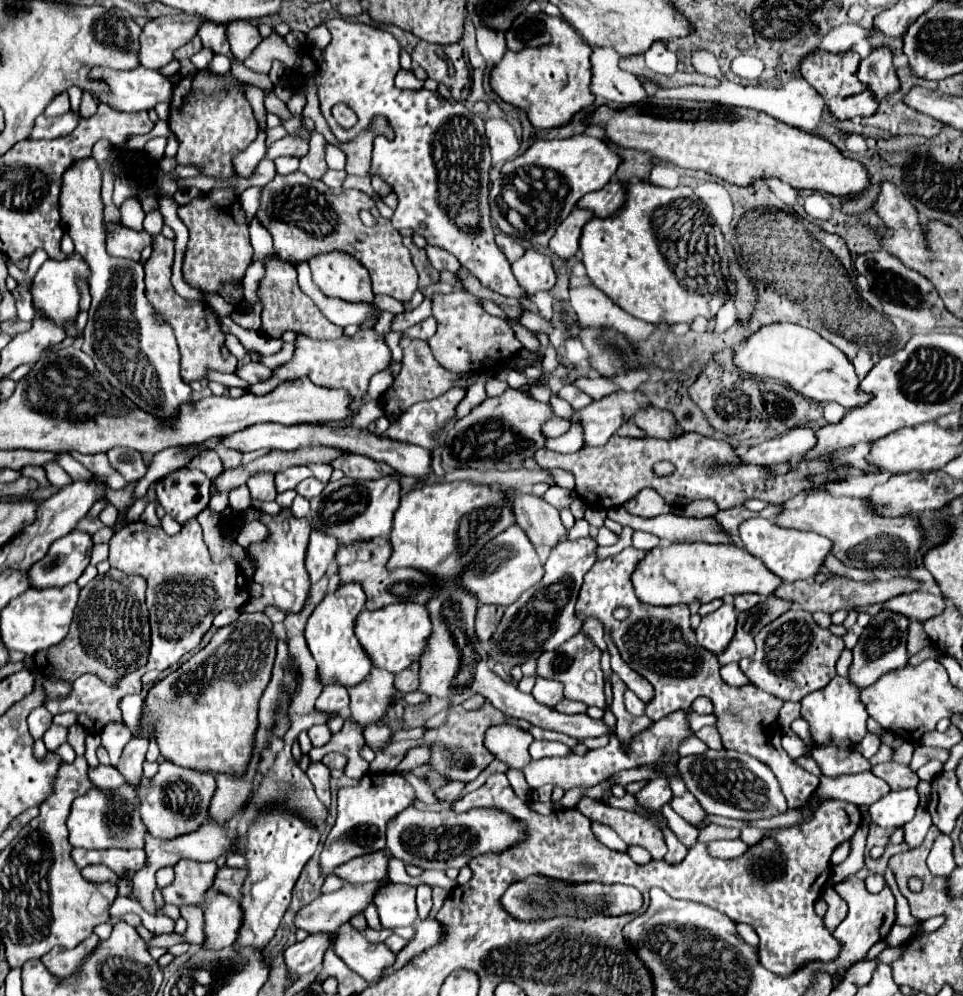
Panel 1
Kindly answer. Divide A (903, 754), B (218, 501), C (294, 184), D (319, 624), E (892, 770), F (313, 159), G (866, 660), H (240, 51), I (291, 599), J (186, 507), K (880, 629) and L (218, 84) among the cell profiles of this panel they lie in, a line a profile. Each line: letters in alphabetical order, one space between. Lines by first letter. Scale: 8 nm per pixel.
A
B
C
D
E
F
G K
H
I
J
L

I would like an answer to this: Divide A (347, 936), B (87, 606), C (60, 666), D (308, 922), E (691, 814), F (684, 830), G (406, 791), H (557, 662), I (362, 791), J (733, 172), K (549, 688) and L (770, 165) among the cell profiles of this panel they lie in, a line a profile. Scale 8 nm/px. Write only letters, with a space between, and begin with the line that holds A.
A
B C
D
E
F
G I
H
J L
K

